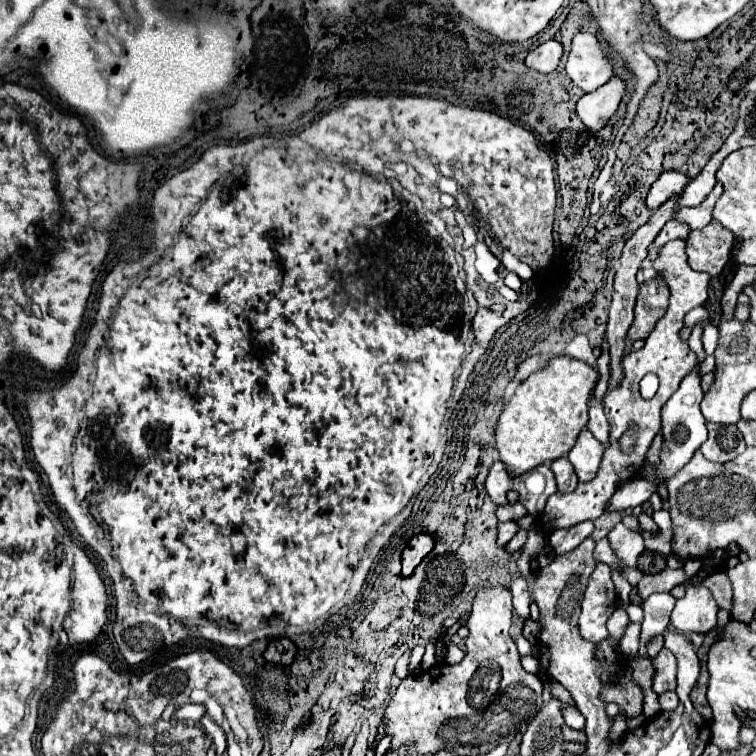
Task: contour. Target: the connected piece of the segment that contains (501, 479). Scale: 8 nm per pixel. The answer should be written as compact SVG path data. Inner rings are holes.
M496 461L488 473L488 479L486 479L486 489L488 489L488 495L490 499L496 503L496 505L506 505L508 503L508 497L506 493L510 489L516 489L516 491L522 491L520 489L520 477L512 479L508 477L506 473L506 467L502 461Z

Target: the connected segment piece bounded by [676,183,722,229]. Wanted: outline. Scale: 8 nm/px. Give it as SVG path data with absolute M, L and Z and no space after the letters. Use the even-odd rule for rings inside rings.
M716 183L712 193L706 197L706 201L702 201L700 205L696 207L682 207L678 209L676 213L676 219L678 221L684 221L690 229L702 229L708 225L708 221L712 221L712 209L718 201L718 197L722 195L722 185Z

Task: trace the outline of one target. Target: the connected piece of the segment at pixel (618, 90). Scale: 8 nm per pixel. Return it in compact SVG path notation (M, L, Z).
M612 77L608 83L592 93L586 93L578 105L576 113L590 131L600 131L608 119L616 113L622 97L626 93L626 83L622 77Z

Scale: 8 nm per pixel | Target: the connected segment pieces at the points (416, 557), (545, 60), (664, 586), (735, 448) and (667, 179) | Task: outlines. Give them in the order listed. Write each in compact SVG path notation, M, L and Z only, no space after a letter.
M428 533L414 535L408 543L408 547L402 553L402 575L404 577L412 575L416 565L432 551L432 547L434 547L434 537L432 535L428 535Z
M548 39L546 43L538 45L534 51L528 53L526 65L530 69L538 69L540 73L552 73L562 57L562 45L554 39Z
M664 569L660 573L654 575L644 575L638 583L638 591L640 591L640 605L648 599L648 595L652 593L660 593L660 591L670 591L674 585L680 583L688 583L688 575L682 569Z
M708 423L708 441L702 443L700 451L708 461L726 463L732 461L746 449L744 437L736 425Z
M664 171L656 181L654 185L650 187L650 193L646 197L646 205L648 209L658 209L662 203L666 203L668 199L674 199L682 193L682 189L686 187L688 183L688 175L680 173L680 171Z

